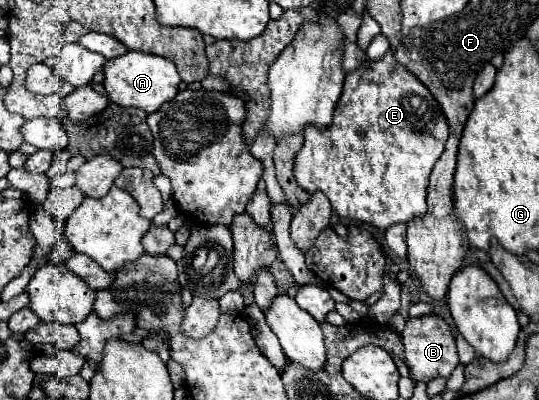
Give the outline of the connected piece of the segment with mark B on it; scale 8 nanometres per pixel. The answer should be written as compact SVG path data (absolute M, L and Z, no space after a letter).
M426 314L422 318L412 318L406 322L406 328L402 332L404 342L404 360L410 370L410 378L414 382L428 382L434 378L448 378L452 370L460 364L454 336L450 334L448 324L434 314Z

